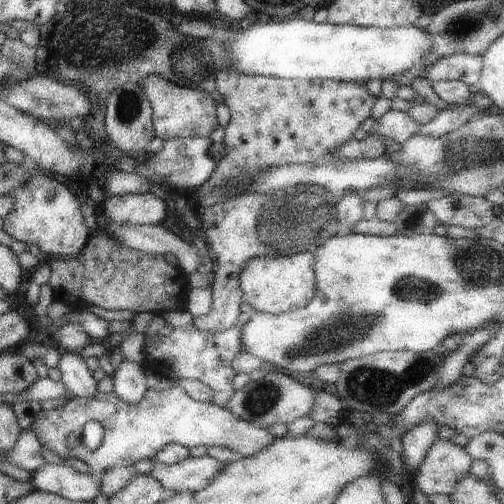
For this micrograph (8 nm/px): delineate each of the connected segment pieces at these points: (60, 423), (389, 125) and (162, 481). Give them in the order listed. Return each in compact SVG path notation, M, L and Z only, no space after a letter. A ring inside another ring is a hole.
M176 385L167 390L148 388L138 404L128 404L114 392L98 393L90 400L70 396L68 404L62 408L36 414L35 423L32 422L29 430L35 431L40 448L53 450L64 460L75 462L93 473L135 465L143 459L153 460L162 448L170 444L180 444L188 449L221 446L246 458L258 454L270 444L276 444L278 440L268 428L241 420L225 407L193 400L182 387ZM91 420L99 422L104 429L104 440L96 450L89 450L81 441L83 426ZM71 434L77 439L76 446L72 448L67 446L67 437Z
M389 111L376 120L376 124L369 135L381 136L386 141L392 139L397 143L404 143L416 135L421 124L412 120L406 112Z
M209 455L194 458L188 457L177 464L166 465L155 462L148 476L172 493L196 492L204 490L225 464Z

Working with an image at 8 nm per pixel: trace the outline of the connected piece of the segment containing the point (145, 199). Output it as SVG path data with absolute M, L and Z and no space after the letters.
M156 193L124 194L109 196L101 208L114 222L136 225L158 225L164 218L166 204L156 198Z

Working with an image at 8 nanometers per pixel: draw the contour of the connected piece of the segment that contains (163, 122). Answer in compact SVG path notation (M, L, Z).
M157 75L146 76L142 80L141 86L154 110L154 134L162 141L182 139L183 137L209 137L218 126L218 120L214 116L216 102L207 91L176 85Z

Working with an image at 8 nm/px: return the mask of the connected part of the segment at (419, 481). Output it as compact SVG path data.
M438 437L416 470L416 486L426 496L441 494L451 497L456 491L458 480L462 480L466 474L469 474L472 463L473 459L464 448L450 442L450 440Z

